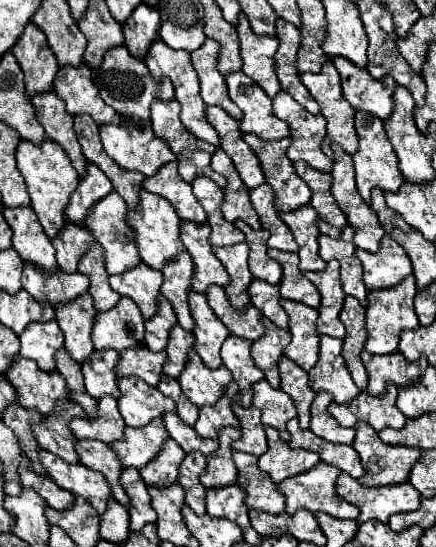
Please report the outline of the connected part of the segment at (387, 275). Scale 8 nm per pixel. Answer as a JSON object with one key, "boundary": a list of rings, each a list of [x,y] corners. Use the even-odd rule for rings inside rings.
{"boundary":[[[385,235],[381,239],[381,247],[379,247],[377,253],[357,249],[355,255],[363,263],[363,281],[365,281],[365,287],[369,291],[371,289],[395,287],[407,275],[413,273],[407,253],[389,235]]]}

